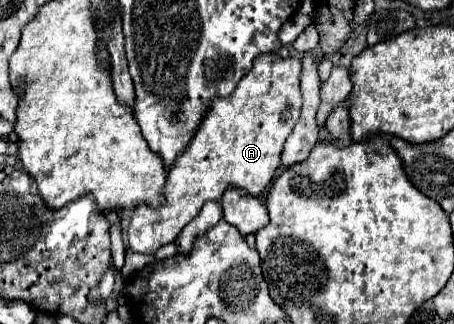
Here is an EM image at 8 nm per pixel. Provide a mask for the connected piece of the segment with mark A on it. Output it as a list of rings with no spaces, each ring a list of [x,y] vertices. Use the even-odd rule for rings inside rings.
[[[261,54],[255,58],[251,72],[243,76],[243,80],[237,84],[235,92],[227,98],[221,98],[213,102],[213,106],[207,112],[207,118],[203,118],[203,124],[197,128],[197,134],[193,136],[191,144],[183,152],[183,156],[177,158],[175,166],[167,174],[167,182],[163,188],[165,202],[159,208],[151,208],[147,204],[137,206],[127,230],[129,248],[139,254],[155,256],[155,252],[175,242],[179,232],[185,224],[189,224],[195,214],[199,214],[201,206],[207,200],[219,200],[227,186],[243,188],[251,196],[259,196],[269,182],[275,176],[275,170],[281,166],[281,152],[287,136],[291,134],[295,122],[301,114],[301,92],[299,92],[299,78],[301,78],[301,62],[297,58],[281,58],[277,54]]]

